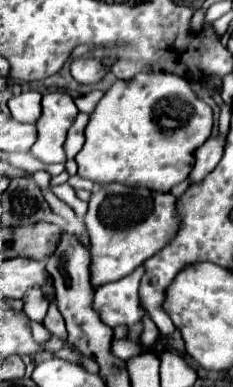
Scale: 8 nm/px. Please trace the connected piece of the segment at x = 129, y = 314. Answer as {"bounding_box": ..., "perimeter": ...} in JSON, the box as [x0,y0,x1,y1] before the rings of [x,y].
{"bounding_box":[94,265,144,325],"perimeter":[[[140,265],[138,269],[134,269],[132,275],[116,283],[100,285],[96,289],[94,309],[100,313],[106,325],[136,325],[144,317],[144,309],[140,307],[138,299],[138,285],[142,275],[144,267]]]}

